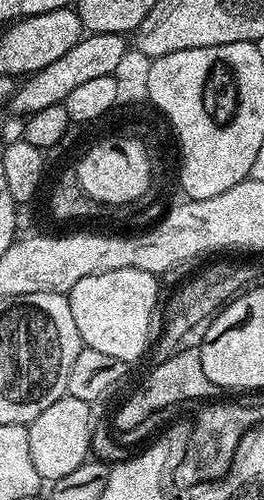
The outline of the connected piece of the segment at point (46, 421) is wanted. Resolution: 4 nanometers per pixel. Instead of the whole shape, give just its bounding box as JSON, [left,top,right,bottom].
[27,395,97,483]

